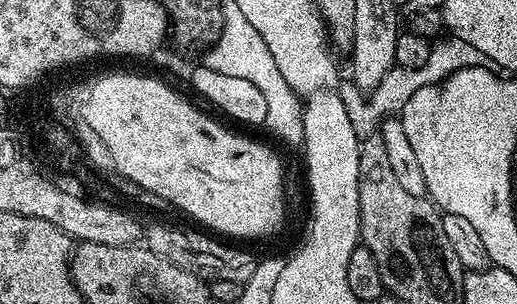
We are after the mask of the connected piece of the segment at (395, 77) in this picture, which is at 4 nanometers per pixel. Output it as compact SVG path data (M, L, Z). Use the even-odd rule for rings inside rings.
M447 34L445 37L439 37L431 42L428 61L424 65L424 69L404 69L393 66L380 81L380 85L376 85L368 96L353 81L343 82L340 87L340 98L354 126L354 132L358 134L359 140L363 140L379 130L384 117L400 113L404 109L404 105L408 105L408 101L412 101L412 93L420 93L420 89L433 83L442 83L448 76L460 69L490 66L490 59L484 57L484 53L480 53L480 49L468 45L468 41L460 41L460 37Z

